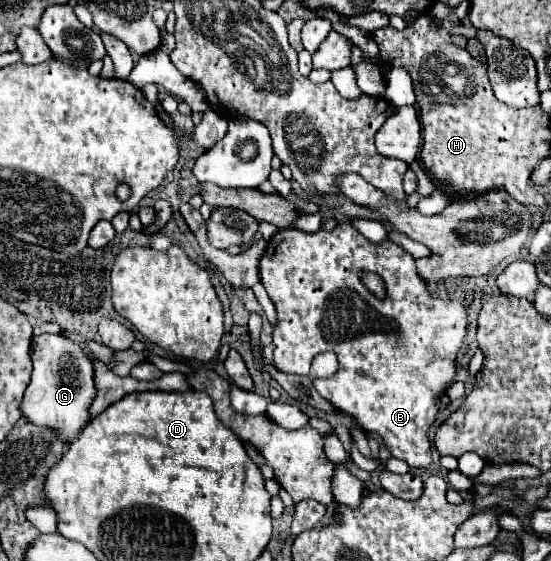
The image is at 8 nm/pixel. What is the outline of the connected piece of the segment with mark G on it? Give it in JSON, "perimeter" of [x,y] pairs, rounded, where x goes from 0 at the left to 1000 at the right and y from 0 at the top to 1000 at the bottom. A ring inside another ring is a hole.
{"perimeter":[[[76,594],[58,604],[58,676],[36,718],[36,733],[54,758],[94,765],[113,790],[131,790],[163,750],[163,722],[174,708],[171,651],[152,622],[116,594]]]}

